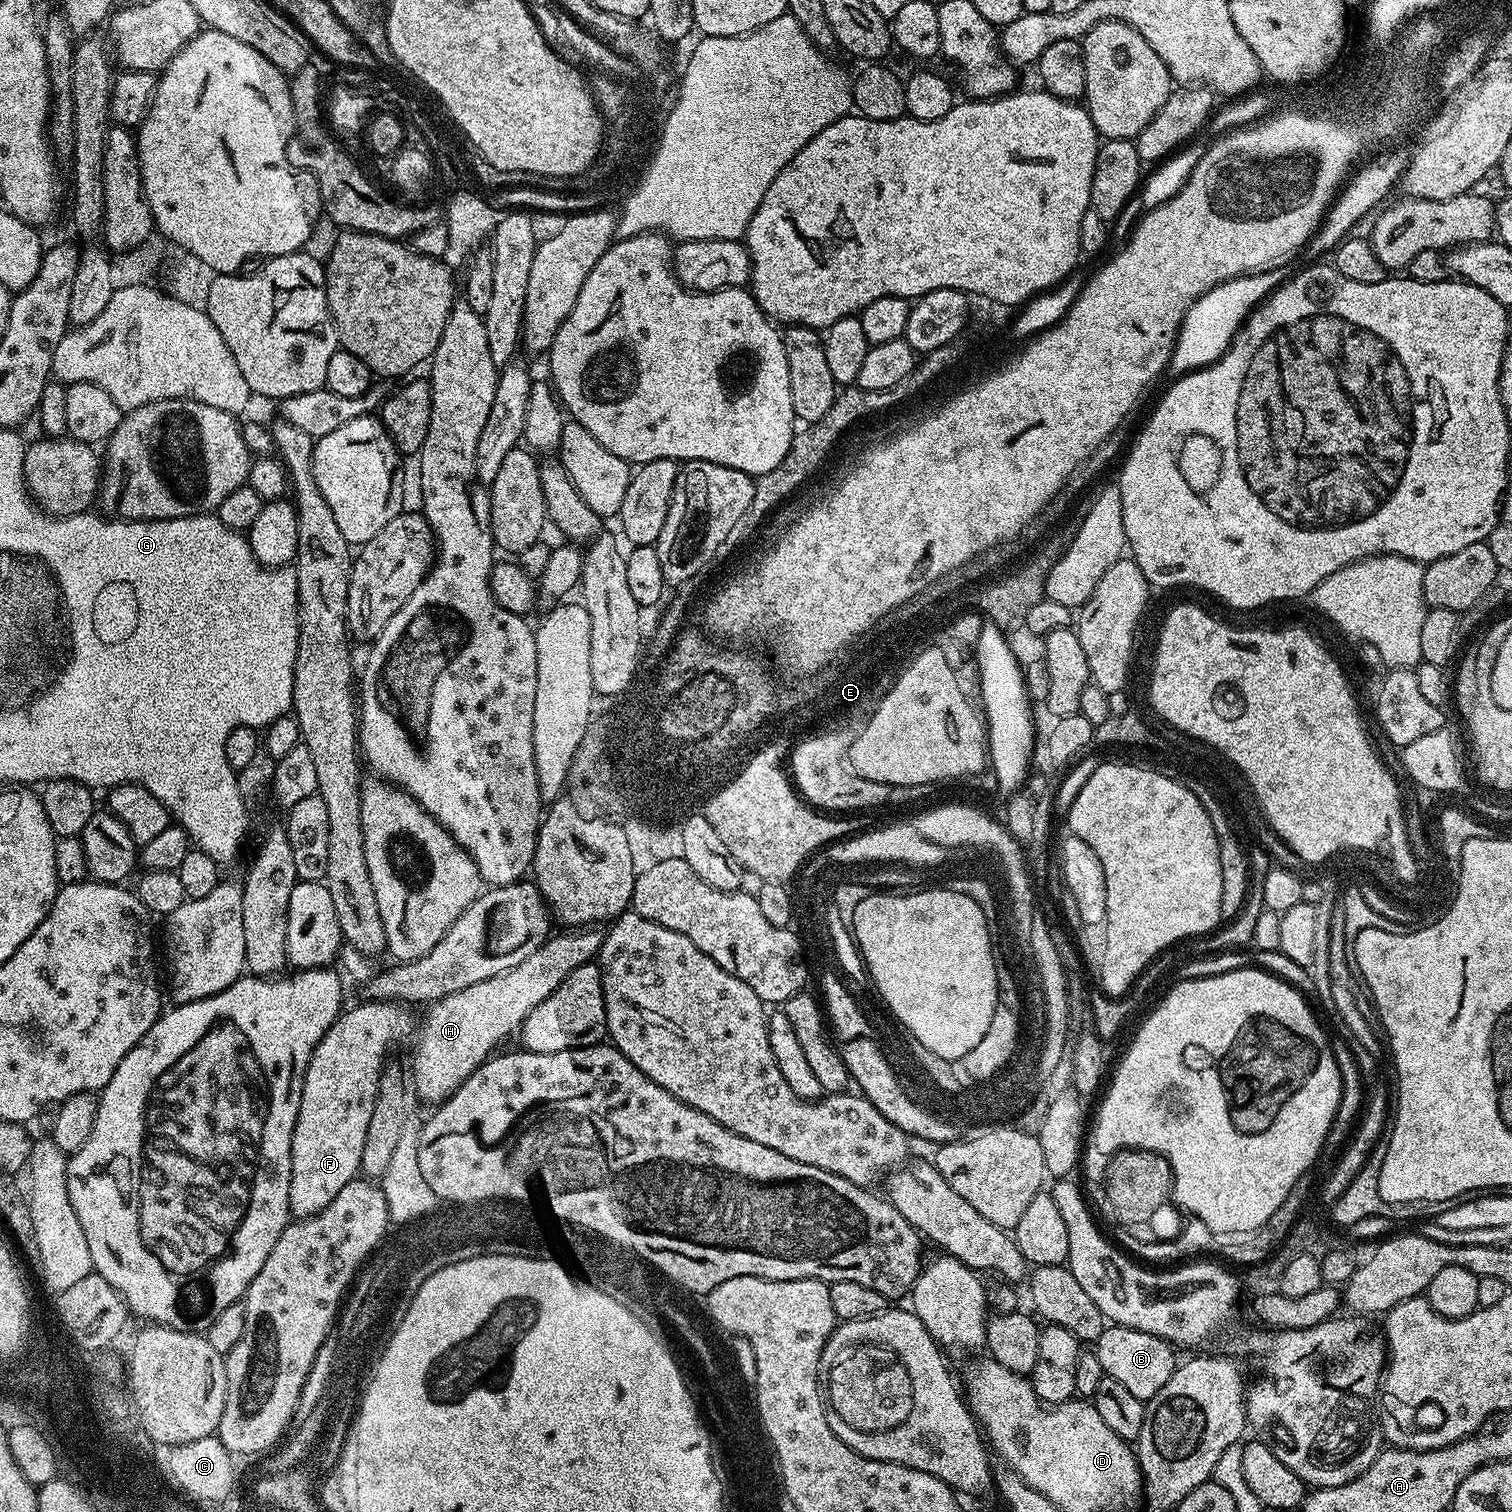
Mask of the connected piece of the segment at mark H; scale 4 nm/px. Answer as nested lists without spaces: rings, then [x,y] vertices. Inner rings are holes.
[[[584,926],[579,930],[560,931],[564,932],[558,933],[557,931],[549,935],[548,941],[538,946],[534,954],[529,954],[525,960],[518,962],[518,966],[502,974],[494,974],[494,978],[486,978],[486,982],[474,982],[474,986],[466,986],[466,990],[446,994],[441,1000],[431,1001],[427,1005],[428,1013],[424,1016],[424,1025],[421,1028],[419,1025],[418,1035],[415,1037],[415,1040],[417,1039],[416,1053],[412,1056],[412,1072],[410,1068],[410,1084],[415,1095],[417,1092],[422,1099],[429,1100],[432,1106],[447,1100],[468,1081],[470,1074],[474,1074],[484,1065],[484,1061],[501,1047],[499,1044],[511,1032],[513,1035],[519,1029],[524,1019],[530,1014],[530,1010],[538,1006],[538,1002],[550,998],[550,994],[554,994],[554,990],[558,990],[560,983],[571,972],[578,970],[578,966],[591,964],[599,957],[600,947],[604,944],[605,933],[603,931],[592,926]]]

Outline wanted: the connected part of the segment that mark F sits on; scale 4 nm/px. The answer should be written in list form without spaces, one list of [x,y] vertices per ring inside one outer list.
[[[373,1000],[371,1002],[359,1002],[352,1009],[341,1011],[340,1015],[326,1030],[326,1034],[318,1042],[318,1046],[314,1050],[314,1054],[308,1063],[306,1070],[306,1078],[302,1086],[302,1102],[298,1110],[298,1122],[294,1126],[294,1138],[290,1146],[290,1158],[292,1159],[292,1173],[290,1174],[290,1202],[288,1203],[289,1213],[296,1218],[307,1218],[316,1216],[322,1210],[326,1210],[326,1206],[330,1206],[330,1202],[334,1202],[334,1198],[338,1198],[338,1190],[342,1190],[342,1186],[346,1186],[346,1182],[357,1179],[360,1172],[360,1163],[362,1162],[362,1148],[366,1146],[366,1126],[370,1126],[370,1114],[374,1114],[374,1102],[378,1094],[378,1086],[380,1085],[380,1074],[384,1070],[388,1047],[395,1040],[400,1040],[403,1036],[411,1037],[414,1032],[414,1024],[412,1028],[412,1016],[407,1012],[409,1009],[400,1002],[385,1002],[382,1000]]]

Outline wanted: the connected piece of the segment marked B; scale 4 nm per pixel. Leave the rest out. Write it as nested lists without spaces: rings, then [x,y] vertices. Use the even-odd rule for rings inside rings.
[[[1121,1324],[1105,1327],[1101,1336],[1094,1341],[1094,1351],[1098,1362],[1102,1362],[1104,1375],[1114,1378],[1114,1382],[1122,1382],[1122,1386],[1126,1386],[1134,1398],[1145,1402],[1154,1398],[1154,1394],[1158,1394],[1158,1390],[1170,1382],[1178,1367],[1177,1349],[1167,1340]]]

